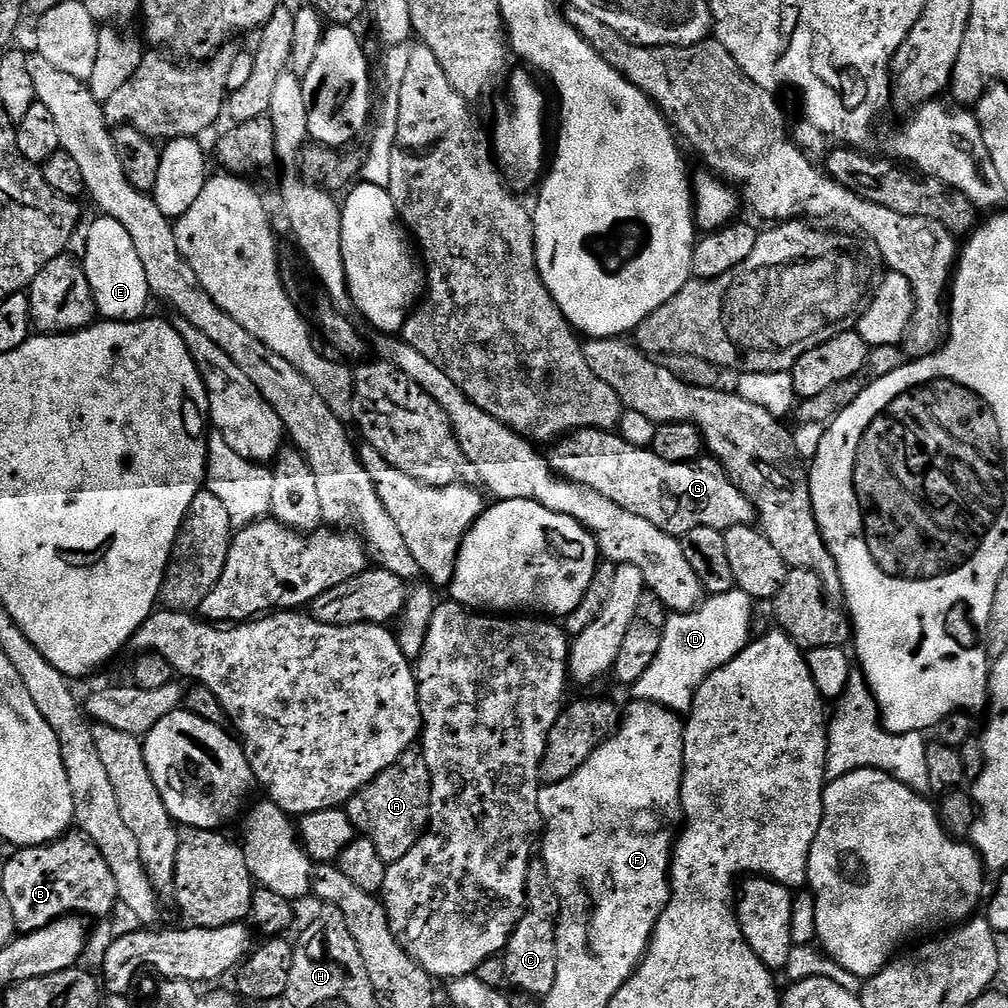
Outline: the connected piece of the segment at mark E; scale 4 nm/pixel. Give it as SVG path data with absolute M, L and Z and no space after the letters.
M101 215L88 228L88 237L84 240L84 256L82 263L84 273L90 282L90 290L94 294L97 313L105 321L138 320L145 315L150 301L146 270L138 259L138 250L134 250L134 242L130 234L126 234L123 226L118 226L114 218Z

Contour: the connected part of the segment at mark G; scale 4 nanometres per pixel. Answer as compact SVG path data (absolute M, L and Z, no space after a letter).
M579 428L576 432L557 439L551 448L552 453L547 453L546 459L549 468L556 475L594 490L602 494L602 498L610 498L610 502L622 506L622 510L630 510L630 514L646 518L646 522L658 526L658 530L671 536L685 536L690 530L698 530L698 526L710 526L724 533L730 526L757 523L754 506L746 498L746 494L742 494L738 486L734 486L726 470L714 458L701 458L683 464L670 462L658 458L651 447L639 448L623 440L615 431L603 428Z

